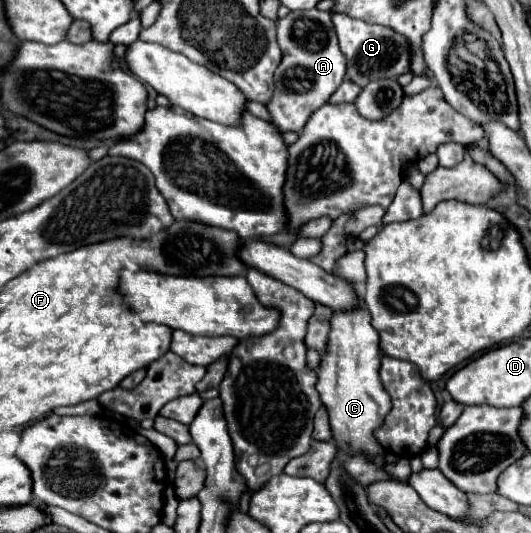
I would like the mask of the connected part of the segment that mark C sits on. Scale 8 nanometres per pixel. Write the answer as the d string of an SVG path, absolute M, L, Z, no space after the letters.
M360 307L360 311L334 311L326 351L316 369L316 391L330 415L330 425L338 447L348 453L366 451L372 461L382 465L380 453L384 451L374 437L374 429L378 429L382 419L388 415L390 395L380 383L378 367L378 331L370 323L370 311L366 307Z

